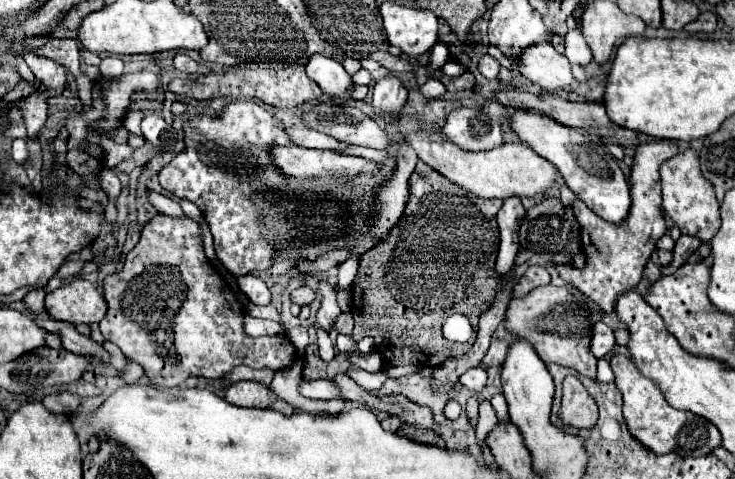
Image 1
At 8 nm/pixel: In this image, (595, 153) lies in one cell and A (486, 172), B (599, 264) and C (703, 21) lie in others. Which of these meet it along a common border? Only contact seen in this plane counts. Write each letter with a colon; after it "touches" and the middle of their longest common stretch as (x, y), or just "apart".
A: touches (545, 159)
B: touches (604, 219)
C: apart

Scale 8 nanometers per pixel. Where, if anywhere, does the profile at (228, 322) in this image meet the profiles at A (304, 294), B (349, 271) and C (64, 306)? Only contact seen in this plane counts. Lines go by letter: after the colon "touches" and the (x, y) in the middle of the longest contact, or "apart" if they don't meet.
A: apart
B: apart
C: touches (107, 307)

